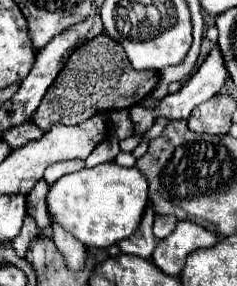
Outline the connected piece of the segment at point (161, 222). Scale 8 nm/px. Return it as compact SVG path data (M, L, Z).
M156 216L156 220L154 220L154 236L158 240L166 238L176 228L176 224L178 224L178 220L172 218L172 216Z

